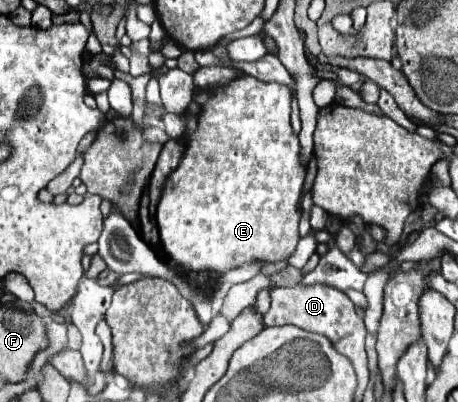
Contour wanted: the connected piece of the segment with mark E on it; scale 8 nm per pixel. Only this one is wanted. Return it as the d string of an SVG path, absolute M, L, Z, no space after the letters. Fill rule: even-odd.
M241 76L241 78L231 80L225 86L209 88L209 90L197 90L193 94L193 102L185 110L185 122L187 122L185 136L189 136L189 140L185 142L185 150L183 150L179 166L167 176L167 180L163 184L161 198L159 198L159 204L157 204L157 212L155 212L155 222L157 222L163 252L169 256L169 262L173 264L173 268L177 272L181 272L181 274L189 274L189 272L223 274L223 272L229 272L229 270L239 268L239 266L249 264L249 262L257 262L261 266L277 264L281 260L289 260L289 256L295 252L297 242L301 238L301 234L299 234L299 220L301 220L299 204L301 204L301 198L303 198L307 164L303 164L303 160L301 160L299 136L293 132L289 116L291 116L291 90L283 84L261 82L253 76Z

